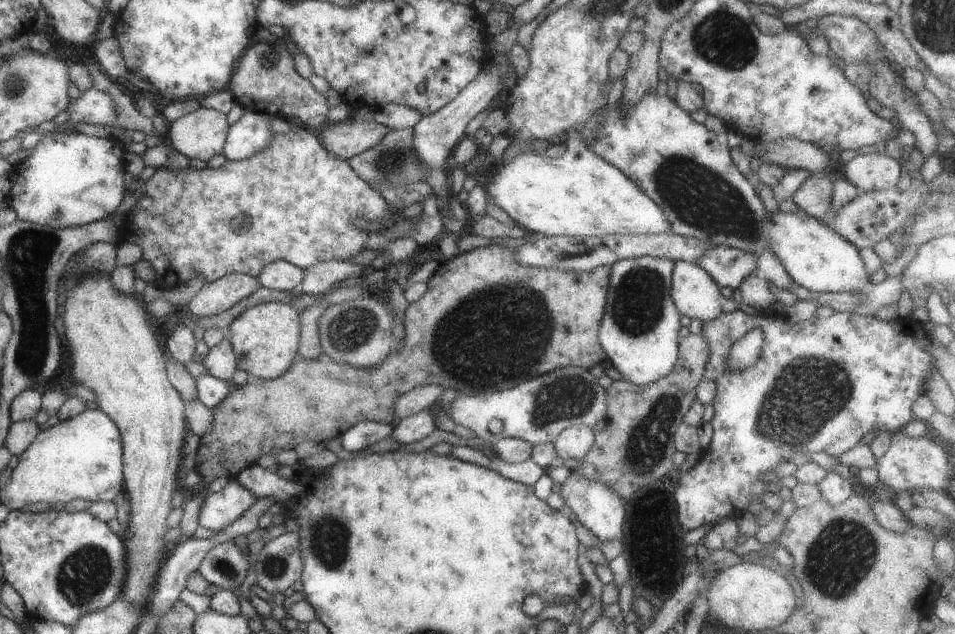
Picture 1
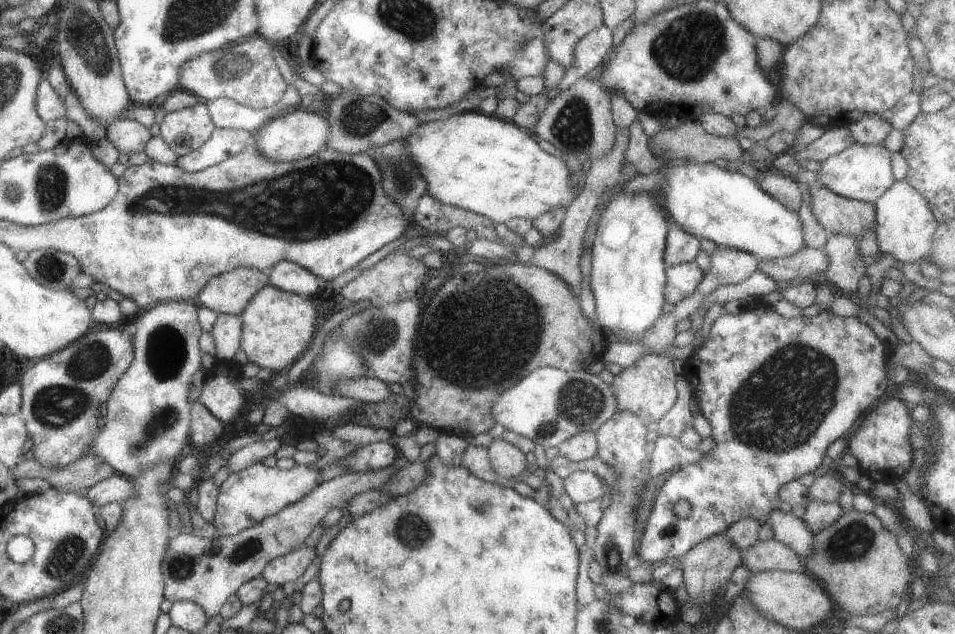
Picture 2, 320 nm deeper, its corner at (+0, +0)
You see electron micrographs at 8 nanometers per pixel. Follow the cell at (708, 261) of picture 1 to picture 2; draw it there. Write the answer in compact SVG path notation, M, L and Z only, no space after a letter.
M669 223L667 238L665 238L665 250L663 250L665 267L693 262L695 256L699 254L699 242L699 239Z

